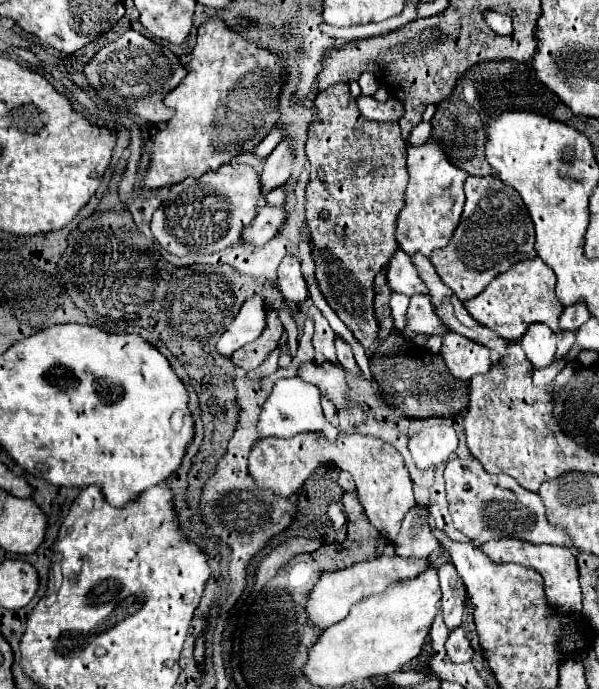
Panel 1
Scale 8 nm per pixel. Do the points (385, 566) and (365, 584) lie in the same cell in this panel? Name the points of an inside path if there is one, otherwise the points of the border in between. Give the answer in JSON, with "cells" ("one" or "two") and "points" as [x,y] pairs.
{"cells":"one","points":[[374,573]]}

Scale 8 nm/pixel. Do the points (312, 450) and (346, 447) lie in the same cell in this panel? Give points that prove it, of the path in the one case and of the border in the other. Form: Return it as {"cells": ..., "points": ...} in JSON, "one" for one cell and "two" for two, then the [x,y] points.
{"cells":"one","points":[[330,452]]}

